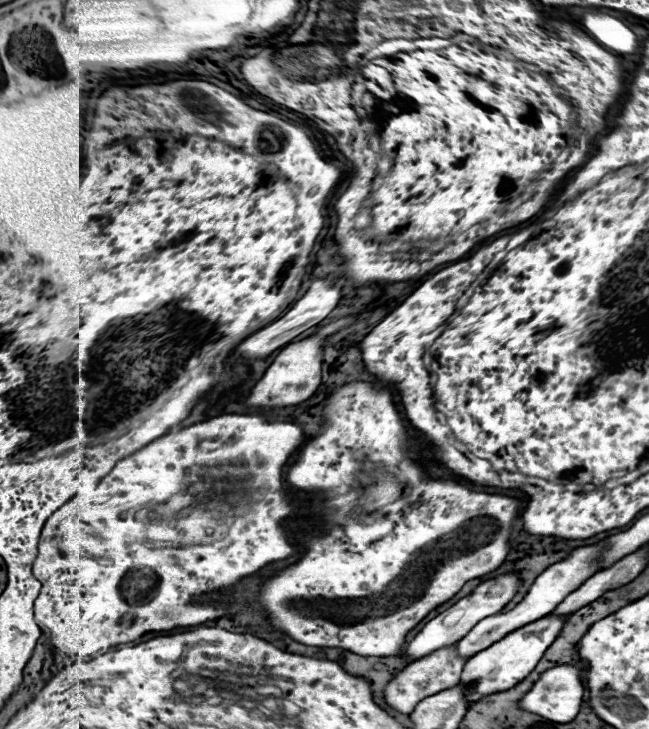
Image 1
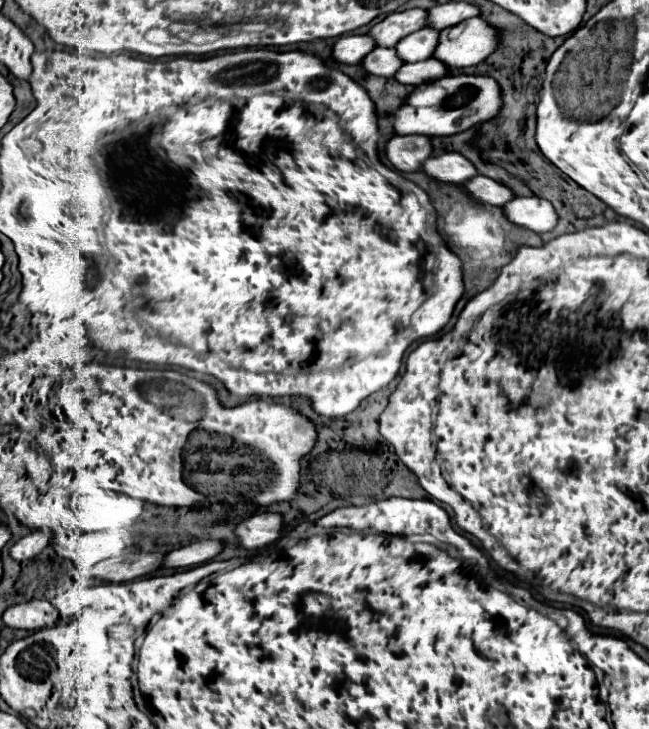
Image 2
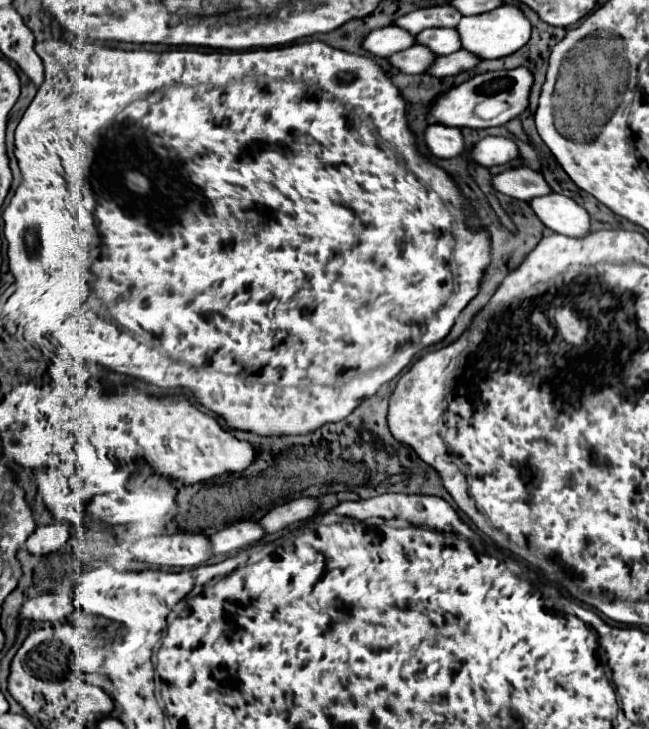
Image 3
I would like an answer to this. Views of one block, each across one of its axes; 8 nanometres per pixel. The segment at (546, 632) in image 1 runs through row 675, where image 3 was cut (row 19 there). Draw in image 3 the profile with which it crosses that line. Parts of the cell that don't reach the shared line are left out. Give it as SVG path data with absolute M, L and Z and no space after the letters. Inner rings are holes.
M502 4L490 12L484 12L484 14L464 16L460 20L460 24L456 26L456 30L460 32L462 48L474 52L480 58L504 58L504 56L520 50L530 40L530 34L532 34L530 20L514 4Z

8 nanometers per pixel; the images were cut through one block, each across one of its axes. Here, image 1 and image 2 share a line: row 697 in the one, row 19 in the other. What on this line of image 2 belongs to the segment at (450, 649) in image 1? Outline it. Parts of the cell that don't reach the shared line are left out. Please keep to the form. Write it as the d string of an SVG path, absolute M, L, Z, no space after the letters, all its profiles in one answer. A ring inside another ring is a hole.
M410 8L388 14L382 22L374 24L370 30L370 36L378 42L378 46L396 46L404 36L426 28L426 14L428 10L422 8Z

